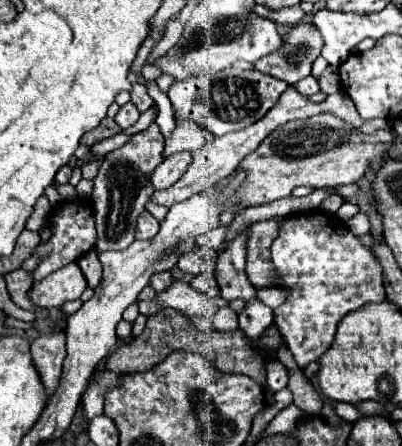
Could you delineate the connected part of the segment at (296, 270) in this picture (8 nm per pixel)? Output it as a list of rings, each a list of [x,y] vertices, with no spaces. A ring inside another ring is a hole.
[[[326,211],[290,215],[282,221],[270,251],[274,269],[280,273],[280,287],[290,289],[288,299],[274,309],[274,325],[300,369],[316,361],[330,347],[336,325],[348,311],[386,297],[378,259],[338,217]]]

